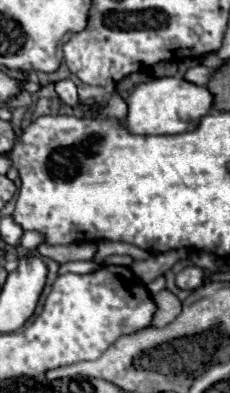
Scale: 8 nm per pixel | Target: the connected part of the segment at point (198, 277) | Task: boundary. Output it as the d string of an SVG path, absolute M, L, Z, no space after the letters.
M188 266L188 268L184 268L184 270L176 276L176 284L178 284L180 288L184 288L184 290L194 290L194 288L198 288L198 286L202 284L202 278L204 278L202 268L198 268L198 266Z

